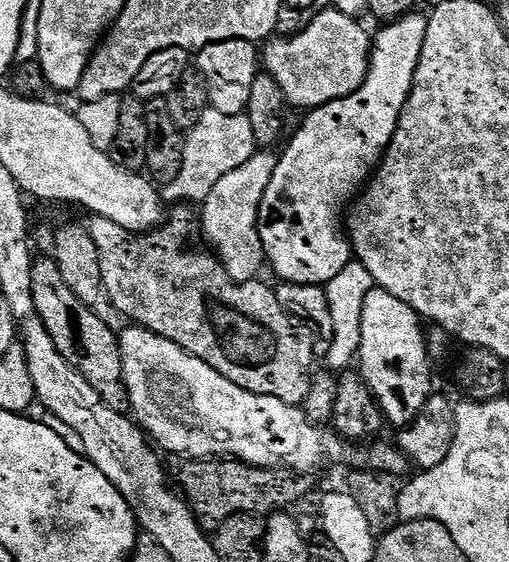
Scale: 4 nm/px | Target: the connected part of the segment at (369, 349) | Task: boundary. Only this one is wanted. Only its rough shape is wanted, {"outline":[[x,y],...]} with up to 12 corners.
{"outline":[[374,286],[357,367],[390,426],[433,391],[427,336],[404,299]]}

